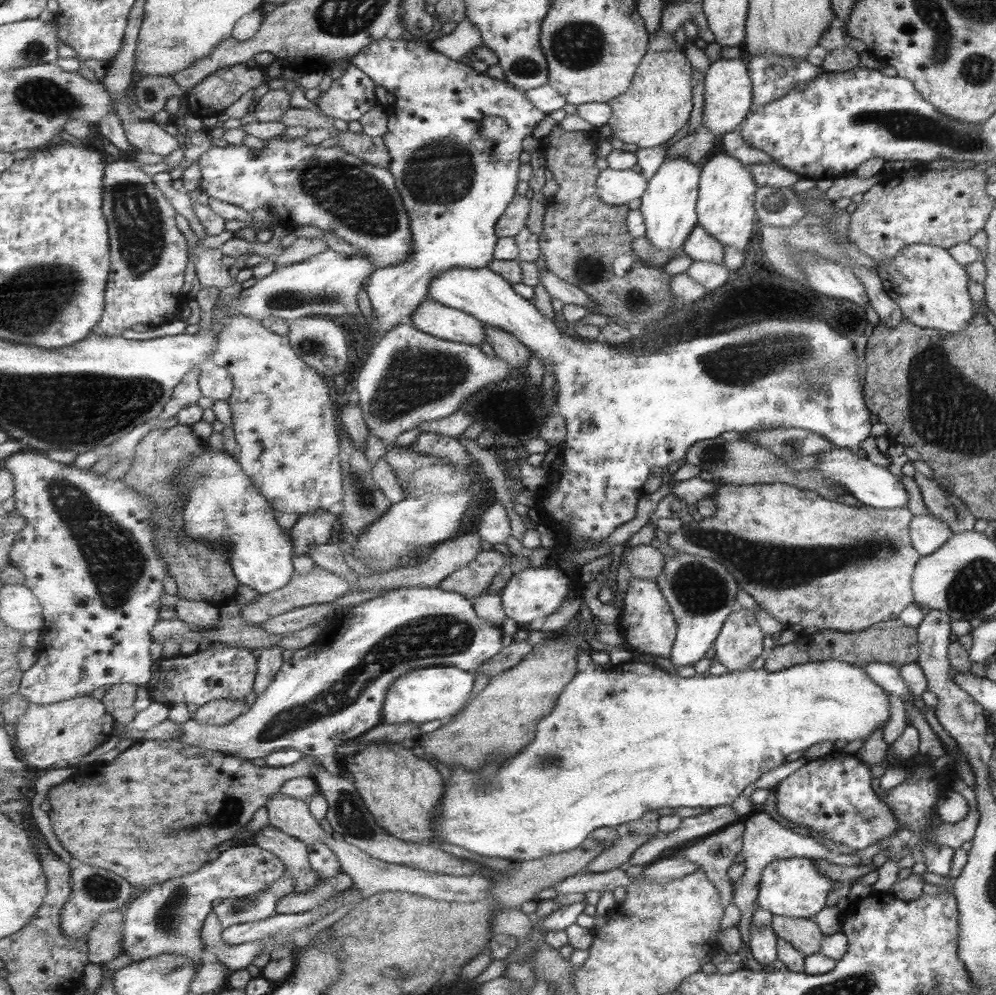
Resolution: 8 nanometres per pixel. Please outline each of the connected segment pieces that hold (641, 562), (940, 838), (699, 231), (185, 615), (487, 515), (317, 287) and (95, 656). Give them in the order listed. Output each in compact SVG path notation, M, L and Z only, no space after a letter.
M655 545L633 547L624 554L631 576L656 581L664 569L665 555Z
M958 786L961 796L965 798L968 804L968 813L963 818L955 822L955 824L941 823L941 826L933 832L931 840L933 845L942 845L951 848L954 852L961 847L964 842L969 842L974 836L975 828L978 824L979 814L976 809L976 802L974 790L965 787Z
M698 224L684 242L684 252L693 261L721 263L723 247L713 235L705 230L703 225Z
M180 598L175 604L178 619L183 620L189 625L197 625L197 627L211 627L220 620L220 607L203 600L189 600L188 598Z
M495 502L482 513L475 531L481 535L482 540L492 545L505 544L513 532L507 508L503 504Z
M326 250L306 261L291 266L278 267L273 274L259 279L257 284L240 292L240 298L228 304L228 314L236 310L244 312L261 323L270 316L278 316L285 321L313 315L343 316L343 314L359 314L360 292L367 286L367 280L374 271L372 257L358 250L355 255Z
M17 452L5 458L1 464L15 479L16 493L15 508L17 514L27 519L26 527L15 536L9 558L13 565L25 576L25 585L32 588L37 598L44 605L44 617L46 627L41 630L43 635L43 648L41 648L41 657L24 673L22 685L19 694L25 696L30 703L37 704L57 704L64 700L71 700L75 697L87 696L93 694L93 690L99 690L103 686L136 684L147 687L151 684L153 678L153 656L151 656L151 646L153 646L153 636L151 631L155 624L161 620L161 609L163 595L165 592L165 581L170 577L170 566L168 562L160 555L156 544L156 531L158 528L154 525L154 502L147 497L141 496L135 490L127 488L123 484L123 479L111 480L105 475L95 474L90 468L77 468L77 466L55 462L43 456L41 453Z

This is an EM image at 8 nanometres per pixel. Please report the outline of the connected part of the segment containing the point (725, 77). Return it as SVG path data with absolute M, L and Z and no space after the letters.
M719 58L710 63L704 74L705 102L704 116L701 118L705 126L717 139L726 132L737 129L751 108L751 82L747 76L747 68L740 59Z

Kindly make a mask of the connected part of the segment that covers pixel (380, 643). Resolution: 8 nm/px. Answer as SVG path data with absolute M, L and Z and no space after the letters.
M440 586L399 587L352 607L339 622L322 632L317 642L297 650L291 660L285 661L275 682L258 695L256 703L245 714L221 726L201 724L199 720L189 718L182 723L175 740L249 761L266 759L273 751L293 748L304 756L316 758L331 774L343 775L339 772L337 749L347 740L359 738L383 722L388 688L397 678L427 667L457 667L474 672L485 660L503 650L505 634L501 627L489 625L479 618L473 601L459 592L447 592Z

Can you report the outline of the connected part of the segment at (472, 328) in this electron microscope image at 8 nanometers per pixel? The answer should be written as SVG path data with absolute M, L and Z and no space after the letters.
M426 299L412 314L412 324L442 340L479 346L487 342L484 322L468 312Z

